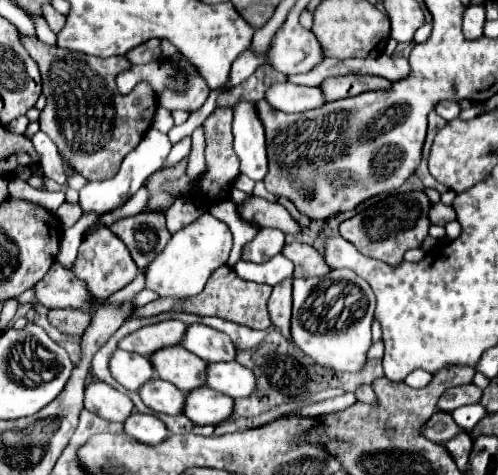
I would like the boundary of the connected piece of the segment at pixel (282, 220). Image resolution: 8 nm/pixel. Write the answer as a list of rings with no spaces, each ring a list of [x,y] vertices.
[[[252,196],[250,200],[246,200],[246,204],[238,206],[238,212],[240,212],[240,216],[244,216],[248,220],[254,220],[262,228],[274,226],[274,228],[282,230],[288,236],[298,236],[304,230],[290,216],[290,212],[286,212],[280,204],[268,202],[268,200],[258,198],[258,196]]]

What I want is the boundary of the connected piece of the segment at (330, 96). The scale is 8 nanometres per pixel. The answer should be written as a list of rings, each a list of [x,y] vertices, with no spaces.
[[[348,74],[348,76],[338,76],[338,78],[328,78],[322,82],[322,92],[328,102],[340,100],[340,98],[350,98],[358,96],[362,92],[370,90],[390,90],[392,82],[384,80],[380,76],[358,76],[358,74]]]

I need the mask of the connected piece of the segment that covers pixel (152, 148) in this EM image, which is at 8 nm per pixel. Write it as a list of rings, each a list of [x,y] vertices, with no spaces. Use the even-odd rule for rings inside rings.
[[[146,133],[142,142],[124,158],[118,174],[114,178],[110,178],[108,182],[88,182],[82,190],[80,190],[80,206],[84,214],[104,214],[104,212],[112,212],[116,208],[120,208],[122,204],[126,204],[128,198],[132,198],[146,182],[146,178],[150,174],[154,174],[156,170],[162,168],[162,164],[166,162],[166,156],[172,148],[172,142],[168,140],[166,134],[163,133]]]

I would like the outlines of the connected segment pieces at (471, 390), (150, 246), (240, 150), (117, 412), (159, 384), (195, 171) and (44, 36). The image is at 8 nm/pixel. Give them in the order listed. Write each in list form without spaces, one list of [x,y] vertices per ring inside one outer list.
[[[464,384],[464,386],[456,386],[456,388],[450,388],[446,390],[440,400],[438,400],[438,410],[444,410],[444,412],[452,412],[464,404],[476,404],[480,402],[480,396],[482,396],[482,390],[476,386],[476,384]]]
[[[142,212],[118,220],[110,226],[110,230],[126,244],[140,270],[144,270],[152,258],[164,250],[170,238],[162,212]]]
[[[238,102],[234,106],[234,150],[240,158],[240,174],[254,182],[264,180],[268,172],[264,128],[258,120],[254,102]]]
[[[92,382],[90,386],[86,386],[84,408],[88,408],[90,412],[98,414],[108,422],[120,422],[120,424],[124,424],[126,418],[134,414],[132,400],[104,382]]]
[[[160,378],[146,382],[138,394],[144,400],[144,404],[158,414],[178,416],[184,412],[184,392]]]
[[[196,128],[192,134],[192,156],[188,162],[188,176],[200,178],[204,172],[204,130]]]
[[[32,16],[32,20],[34,20],[34,24],[36,24],[36,32],[38,32],[38,38],[44,42],[44,44],[56,44],[56,34],[50,30],[50,26],[46,24],[46,20],[42,20],[42,18],[34,18]]]

